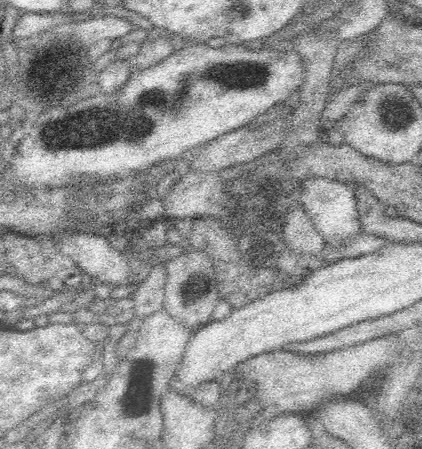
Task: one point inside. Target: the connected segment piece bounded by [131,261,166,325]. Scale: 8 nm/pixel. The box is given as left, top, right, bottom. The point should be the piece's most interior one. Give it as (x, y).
(148, 296)

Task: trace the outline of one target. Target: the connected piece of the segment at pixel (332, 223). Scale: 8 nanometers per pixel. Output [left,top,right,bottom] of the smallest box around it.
[297,175,358,247]

